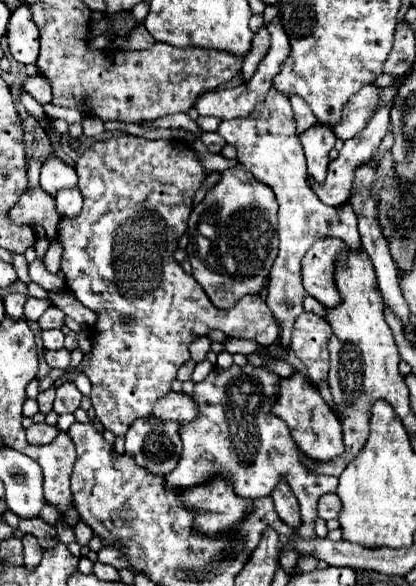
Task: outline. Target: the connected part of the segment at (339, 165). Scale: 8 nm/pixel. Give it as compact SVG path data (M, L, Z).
M389 86L387 88L387 108L379 108L379 112L375 112L375 116L371 116L371 120L367 122L367 126L351 140L345 142L345 148L341 150L339 158L333 160L327 168L327 178L325 182L315 182L313 178L309 178L309 184L311 184L311 190L319 196L319 200L323 200L323 204L327 206L341 206L349 200L351 196L351 190L353 190L353 176L357 172L359 166L367 164L379 150L379 144L387 132L387 126L389 126L389 110L391 110L391 100L395 98L395 86Z

